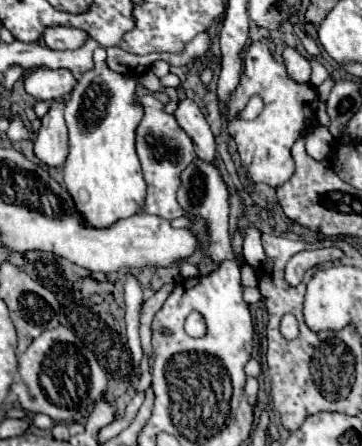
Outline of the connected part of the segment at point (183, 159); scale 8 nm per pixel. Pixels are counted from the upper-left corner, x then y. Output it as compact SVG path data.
M143 95L137 97L137 103L143 107L143 119L135 131L135 147L143 167L143 177L147 181L145 213L171 221L185 213L177 203L177 187L181 187L181 171L185 171L185 167L189 167L197 155L189 135L179 127L173 113L165 113L165 105L159 99L153 95Z

